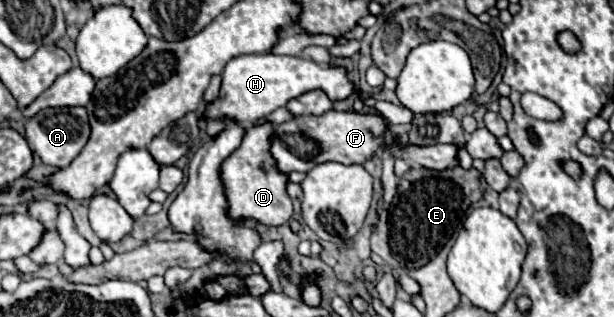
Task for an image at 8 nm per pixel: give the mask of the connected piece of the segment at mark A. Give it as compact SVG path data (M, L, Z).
M48 107L26 119L26 141L32 151L46 163L58 169L66 169L84 149L90 139L90 123L84 107Z

